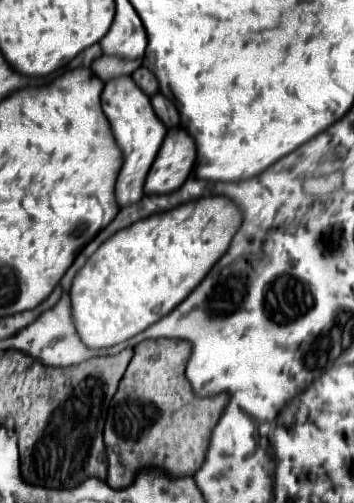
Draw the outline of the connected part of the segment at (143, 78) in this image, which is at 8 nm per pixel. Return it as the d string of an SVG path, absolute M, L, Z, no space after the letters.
M148 67L136 69L136 71L132 73L132 77L134 77L134 81L140 85L140 89L142 89L144 93L148 93L148 95L158 93L158 79L156 79L156 75L154 75Z

